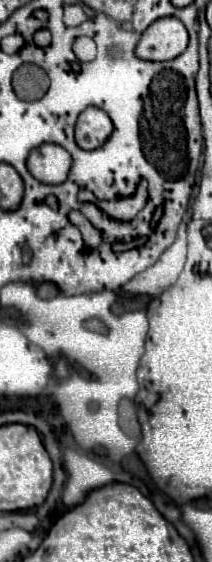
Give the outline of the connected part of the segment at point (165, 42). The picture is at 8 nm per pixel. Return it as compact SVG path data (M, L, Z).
M160 18L156 22L152 22L138 46L136 46L136 56L142 60L172 60L176 56L180 56L188 46L188 32L184 28L184 24L174 18Z

